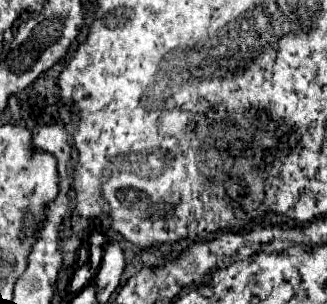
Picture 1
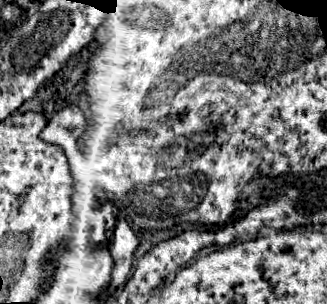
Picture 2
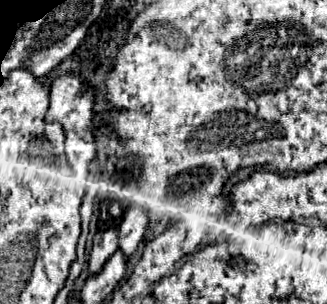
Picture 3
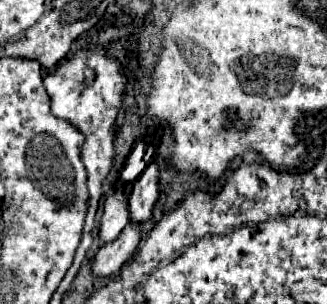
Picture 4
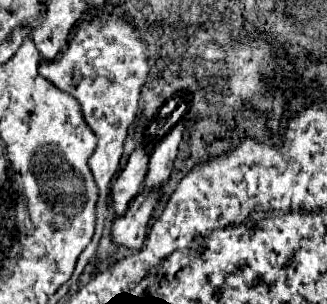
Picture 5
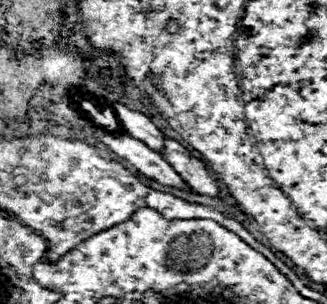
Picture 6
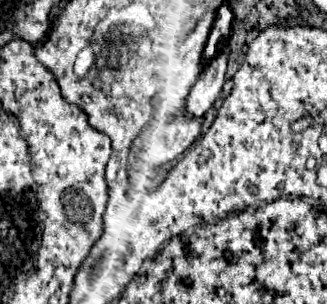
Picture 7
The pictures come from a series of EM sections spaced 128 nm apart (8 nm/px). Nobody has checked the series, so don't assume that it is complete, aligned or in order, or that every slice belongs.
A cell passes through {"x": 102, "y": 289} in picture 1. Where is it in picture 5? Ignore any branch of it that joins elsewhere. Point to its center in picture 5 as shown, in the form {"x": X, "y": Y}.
{"x": 165, "y": 153}

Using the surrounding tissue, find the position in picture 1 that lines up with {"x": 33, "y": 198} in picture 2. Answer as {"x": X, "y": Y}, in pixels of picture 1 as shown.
{"x": 31, "y": 197}

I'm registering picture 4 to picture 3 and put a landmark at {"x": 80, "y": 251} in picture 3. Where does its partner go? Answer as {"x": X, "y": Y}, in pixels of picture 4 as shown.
{"x": 77, "y": 250}

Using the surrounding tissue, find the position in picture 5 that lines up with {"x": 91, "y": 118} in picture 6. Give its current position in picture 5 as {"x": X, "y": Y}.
{"x": 186, "y": 75}

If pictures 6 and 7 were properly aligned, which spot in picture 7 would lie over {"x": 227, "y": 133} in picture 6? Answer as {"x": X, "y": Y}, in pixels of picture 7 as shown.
{"x": 194, "y": 208}

